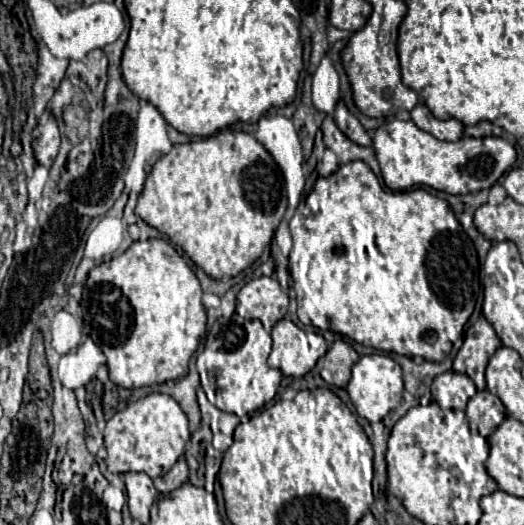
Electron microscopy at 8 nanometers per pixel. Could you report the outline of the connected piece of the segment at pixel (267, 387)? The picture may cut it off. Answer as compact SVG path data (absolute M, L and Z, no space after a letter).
M237 314L231 318L217 318L207 334L203 352L196 359L200 385L209 402L223 412L237 414L239 418L269 404L283 378L281 370L269 368L267 364L271 344L271 334L265 332L259 320L245 320Z

